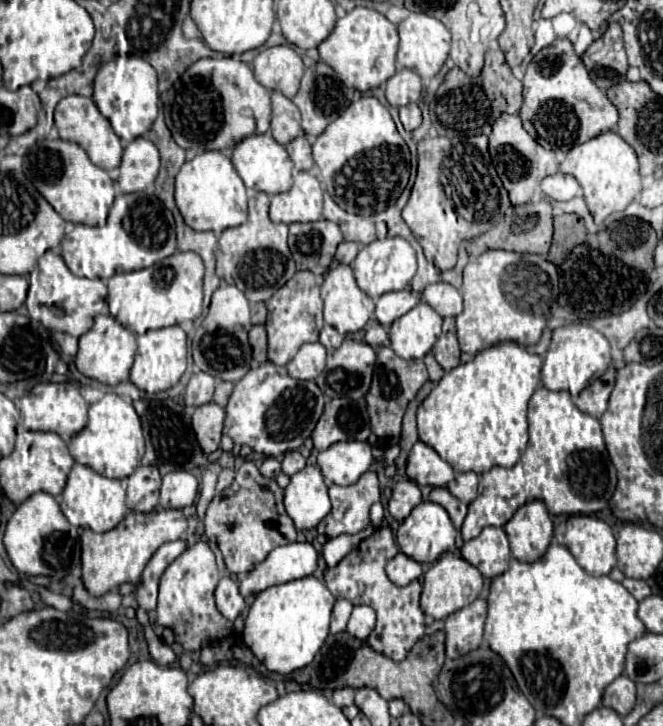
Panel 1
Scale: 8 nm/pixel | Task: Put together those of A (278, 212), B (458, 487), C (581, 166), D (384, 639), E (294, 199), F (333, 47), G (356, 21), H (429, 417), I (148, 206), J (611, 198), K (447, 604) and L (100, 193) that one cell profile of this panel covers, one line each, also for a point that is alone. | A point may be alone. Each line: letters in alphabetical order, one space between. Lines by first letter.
A E
B
C J
D
F G
H
I
K
L

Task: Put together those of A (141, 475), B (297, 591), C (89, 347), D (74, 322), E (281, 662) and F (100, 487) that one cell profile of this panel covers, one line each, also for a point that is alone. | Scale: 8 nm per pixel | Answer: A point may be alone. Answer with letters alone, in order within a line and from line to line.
A
B E
C
D
F

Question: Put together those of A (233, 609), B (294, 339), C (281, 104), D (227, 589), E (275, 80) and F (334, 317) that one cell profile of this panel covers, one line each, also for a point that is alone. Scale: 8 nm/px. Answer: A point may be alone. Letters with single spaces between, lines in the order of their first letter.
A D
B
C
E
F

